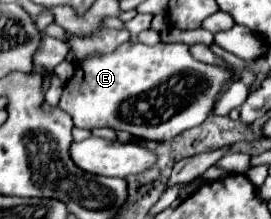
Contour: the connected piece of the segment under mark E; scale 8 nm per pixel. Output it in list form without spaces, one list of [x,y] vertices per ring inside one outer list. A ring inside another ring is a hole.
[[[125,42],[113,52],[91,54],[83,60],[75,60],[75,72],[63,88],[59,108],[65,110],[71,118],[73,112],[77,112],[77,118],[73,118],[73,124],[77,128],[93,130],[93,128],[109,126],[113,130],[125,130],[143,136],[145,140],[171,140],[185,130],[201,126],[211,116],[223,86],[233,80],[233,70],[235,70],[233,66],[207,64],[195,60],[189,54],[187,44],[161,42],[155,46],[145,46],[145,44]]]

